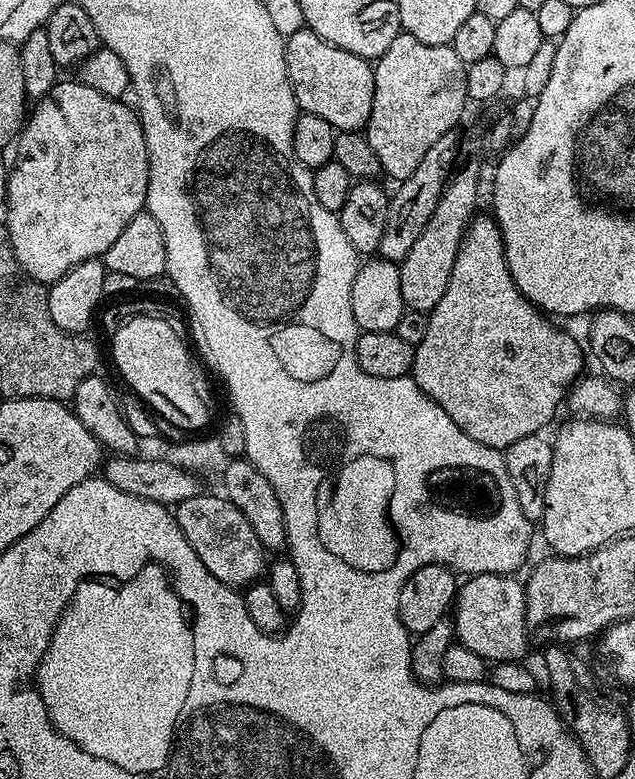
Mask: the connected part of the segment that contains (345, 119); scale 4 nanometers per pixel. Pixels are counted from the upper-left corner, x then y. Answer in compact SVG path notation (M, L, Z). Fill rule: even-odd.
M307 30L287 37L284 57L296 107L301 113L324 118L337 132L367 129L370 110L374 106L374 68L369 61L336 48Z

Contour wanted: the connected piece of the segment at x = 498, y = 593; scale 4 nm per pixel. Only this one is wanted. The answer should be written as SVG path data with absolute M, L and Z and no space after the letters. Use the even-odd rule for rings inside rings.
M482 574L481 576L468 576L459 585L454 601L454 611L450 619L454 629L455 639L466 650L474 650L485 662L499 662L501 660L523 661L524 651L528 648L528 635L530 629L524 613L524 584L516 581L515 575L499 576L498 574Z

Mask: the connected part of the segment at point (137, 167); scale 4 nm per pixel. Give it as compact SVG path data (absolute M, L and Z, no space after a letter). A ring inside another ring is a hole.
M83 82L56 83L33 108L36 109L31 109L15 145L16 165L11 165L8 173L6 227L14 258L24 274L39 284L51 286L74 266L103 257L118 234L126 230L126 222L145 211L148 147L137 113L124 102L112 100Z

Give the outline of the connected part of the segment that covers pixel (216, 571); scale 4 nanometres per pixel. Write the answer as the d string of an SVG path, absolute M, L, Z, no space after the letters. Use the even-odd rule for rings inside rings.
M201 494L186 498L175 505L174 515L186 542L198 554L202 566L218 578L227 588L243 590L255 584L266 572L266 551L262 542L254 534L254 527L246 520L242 510L235 508L223 495Z

